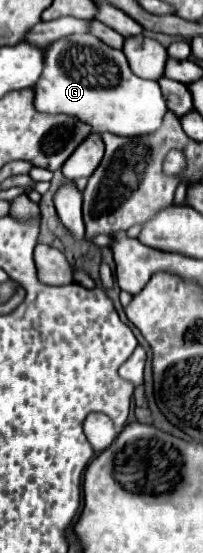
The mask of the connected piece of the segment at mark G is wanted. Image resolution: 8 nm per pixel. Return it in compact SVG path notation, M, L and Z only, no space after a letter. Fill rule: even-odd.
M71 35L55 41L45 49L47 59L43 73L35 85L35 107L43 113L67 113L75 115L77 119L89 123L95 133L113 133L123 137L137 137L155 133L159 125L163 123L167 109L167 99L163 97L163 91L157 81L147 81L137 77L123 51L111 49L103 41L99 41L95 35Z

